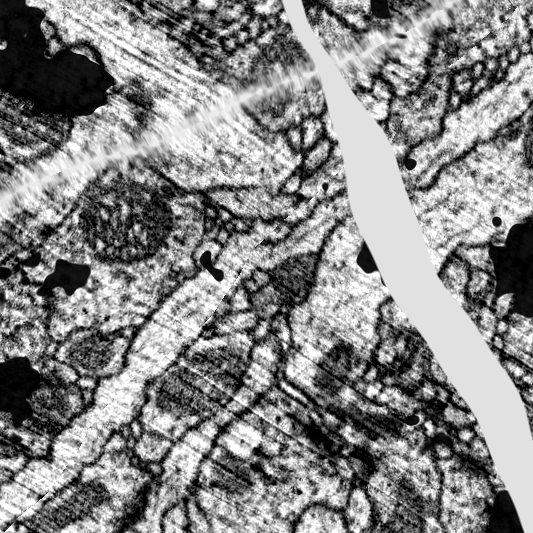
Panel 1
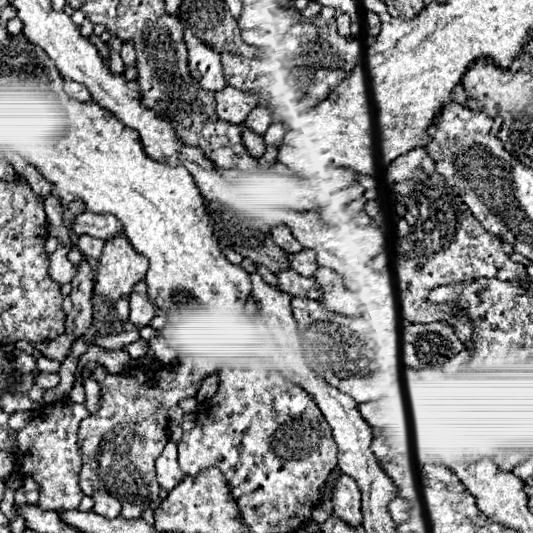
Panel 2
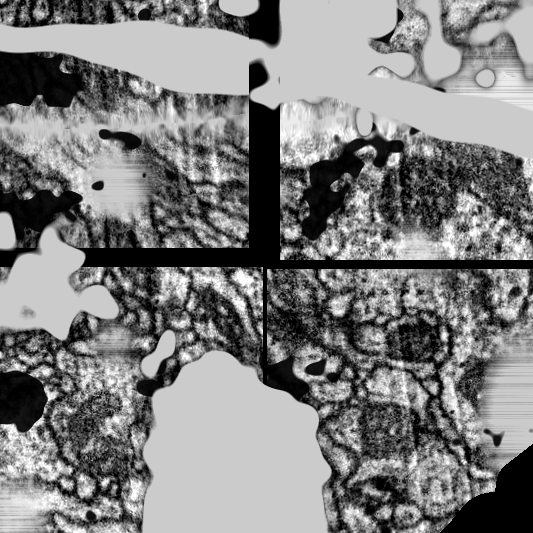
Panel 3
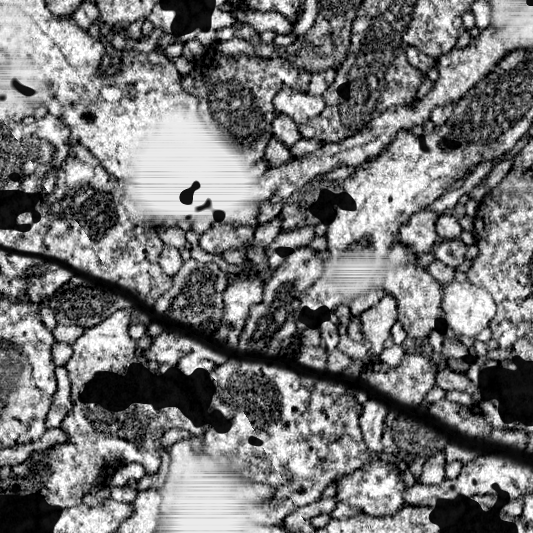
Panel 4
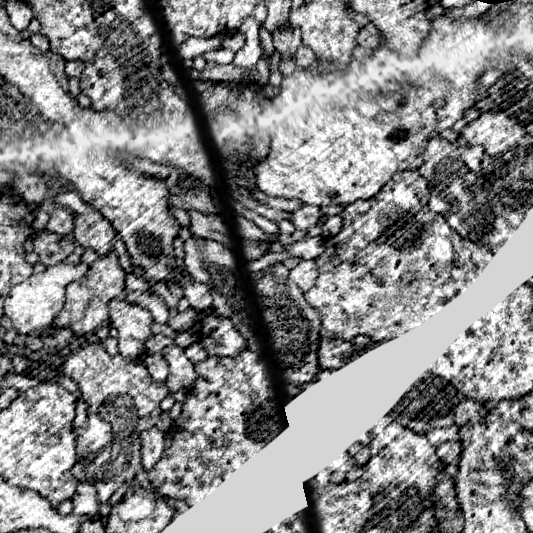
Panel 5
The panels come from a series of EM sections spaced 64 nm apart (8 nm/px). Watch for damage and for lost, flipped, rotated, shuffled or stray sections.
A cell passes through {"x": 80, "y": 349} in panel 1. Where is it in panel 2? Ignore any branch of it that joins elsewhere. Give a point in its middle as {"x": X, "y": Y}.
{"x": 426, "y": 345}

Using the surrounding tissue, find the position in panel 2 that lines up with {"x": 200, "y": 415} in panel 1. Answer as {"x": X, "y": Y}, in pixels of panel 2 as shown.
{"x": 336, "y": 382}

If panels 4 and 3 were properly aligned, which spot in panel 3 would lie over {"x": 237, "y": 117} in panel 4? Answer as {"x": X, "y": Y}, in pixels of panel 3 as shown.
{"x": 211, "y": 102}

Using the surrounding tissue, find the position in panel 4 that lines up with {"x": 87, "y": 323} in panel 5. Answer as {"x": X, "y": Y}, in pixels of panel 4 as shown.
{"x": 413, "y": 333}

